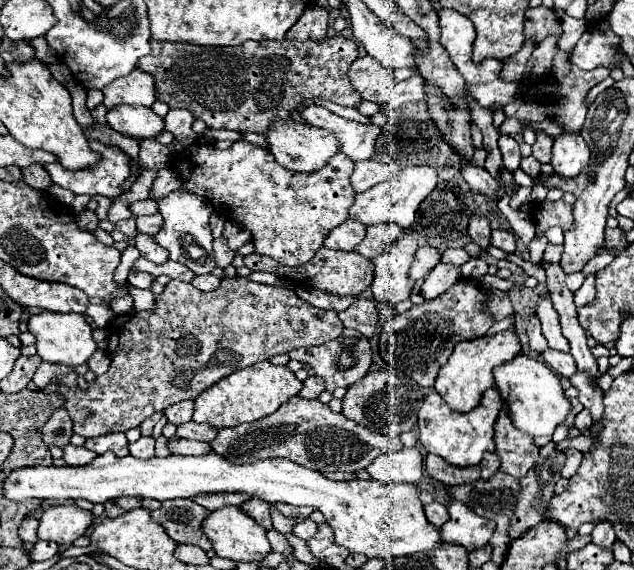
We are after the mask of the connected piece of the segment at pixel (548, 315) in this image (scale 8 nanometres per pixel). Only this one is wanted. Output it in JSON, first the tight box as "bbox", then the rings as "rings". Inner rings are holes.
{"bbox":[537,297,569,351],"rings":[[[543,297],[543,301],[537,305],[537,317],[541,321],[543,327],[543,335],[549,343],[549,347],[559,349],[559,351],[569,351],[569,341],[563,337],[561,329],[559,329],[559,317],[557,311],[553,309],[551,301],[547,297]]]}

